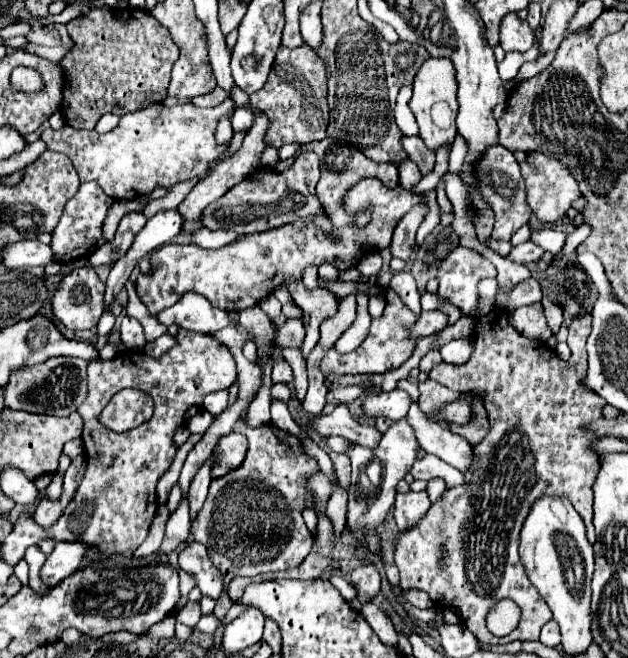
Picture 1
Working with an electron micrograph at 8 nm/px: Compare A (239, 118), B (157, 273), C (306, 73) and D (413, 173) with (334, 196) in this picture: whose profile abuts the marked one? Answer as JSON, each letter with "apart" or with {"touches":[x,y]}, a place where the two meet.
{"A":"apart","B":{"touches":[358,181]},"C":{"touches":[314,141]},"D":{"touches":[398,173]}}

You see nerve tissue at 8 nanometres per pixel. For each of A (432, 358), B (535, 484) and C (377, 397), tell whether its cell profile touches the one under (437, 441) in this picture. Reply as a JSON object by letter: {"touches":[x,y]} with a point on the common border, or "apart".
{"A":"apart","B":{"touches":[472,459]},"C":{"touches":[409,408]}}

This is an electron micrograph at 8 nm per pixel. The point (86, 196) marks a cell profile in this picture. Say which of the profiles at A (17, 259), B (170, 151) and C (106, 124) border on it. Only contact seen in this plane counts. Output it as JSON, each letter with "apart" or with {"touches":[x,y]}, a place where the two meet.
{"A":{"touches":[53,251]},"B":{"touches":[99,187]},"C":"apart"}

